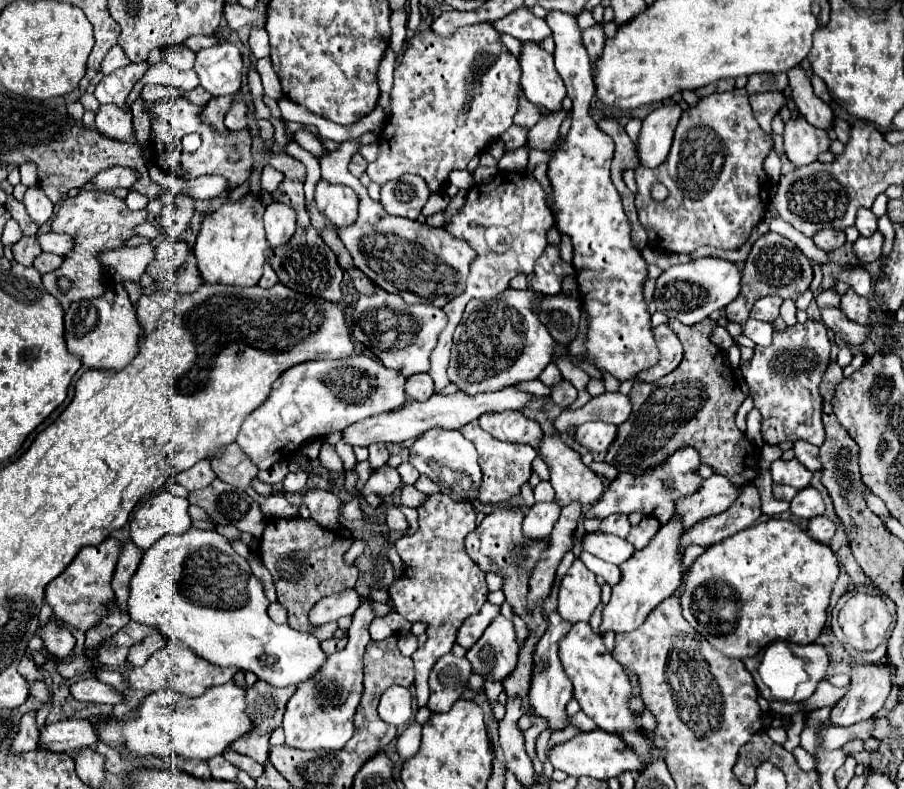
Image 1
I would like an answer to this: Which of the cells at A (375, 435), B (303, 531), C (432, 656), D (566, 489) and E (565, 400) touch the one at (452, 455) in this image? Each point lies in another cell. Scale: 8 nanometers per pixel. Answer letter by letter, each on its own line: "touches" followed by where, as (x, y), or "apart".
A: touches (439, 426)
B: apart
C: touches (454, 499)
D: apart
E: apart

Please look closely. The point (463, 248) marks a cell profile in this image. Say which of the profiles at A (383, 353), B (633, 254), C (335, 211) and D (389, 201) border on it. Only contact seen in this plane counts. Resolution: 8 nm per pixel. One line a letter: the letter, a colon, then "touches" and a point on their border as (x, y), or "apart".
A: touches (407, 303)
B: apart
C: touches (354, 191)
D: touches (394, 214)

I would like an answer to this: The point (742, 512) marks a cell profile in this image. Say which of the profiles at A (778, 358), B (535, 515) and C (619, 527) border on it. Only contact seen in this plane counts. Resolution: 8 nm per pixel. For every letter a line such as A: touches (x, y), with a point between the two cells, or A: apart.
A: apart
B: apart
C: apart

